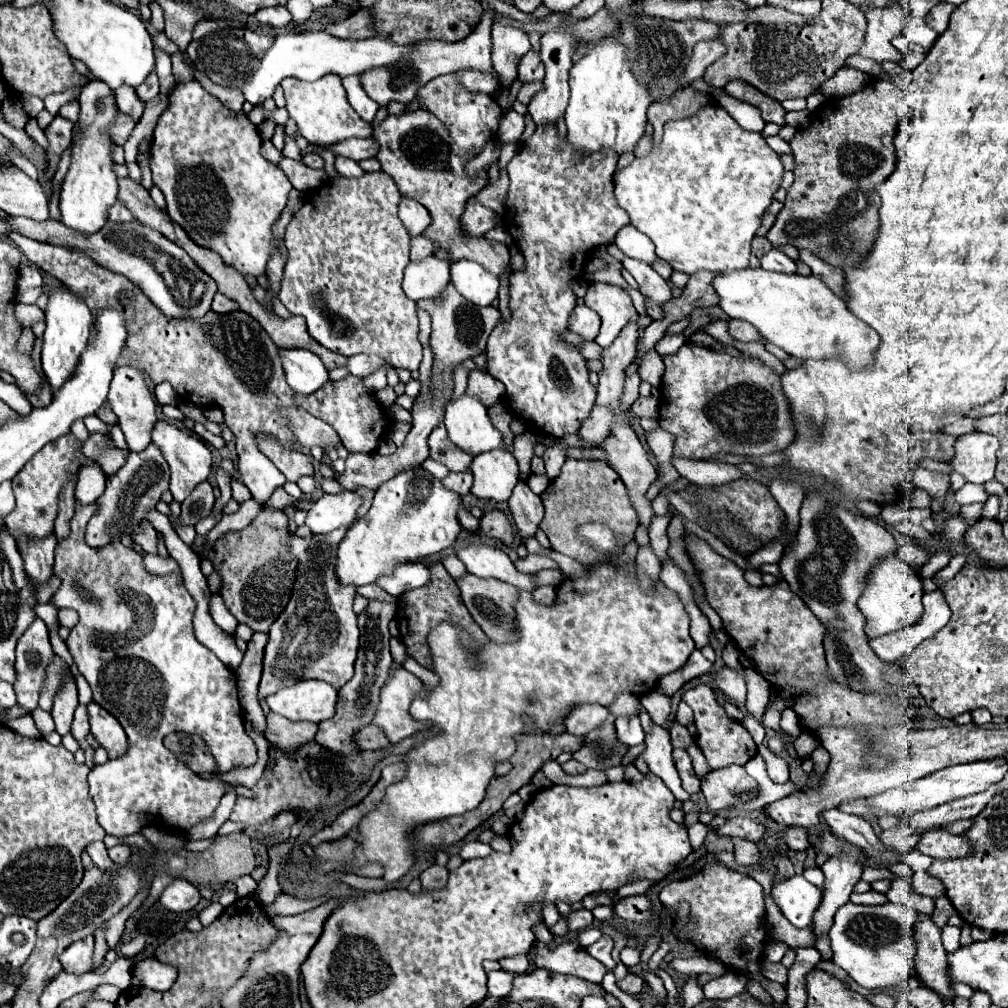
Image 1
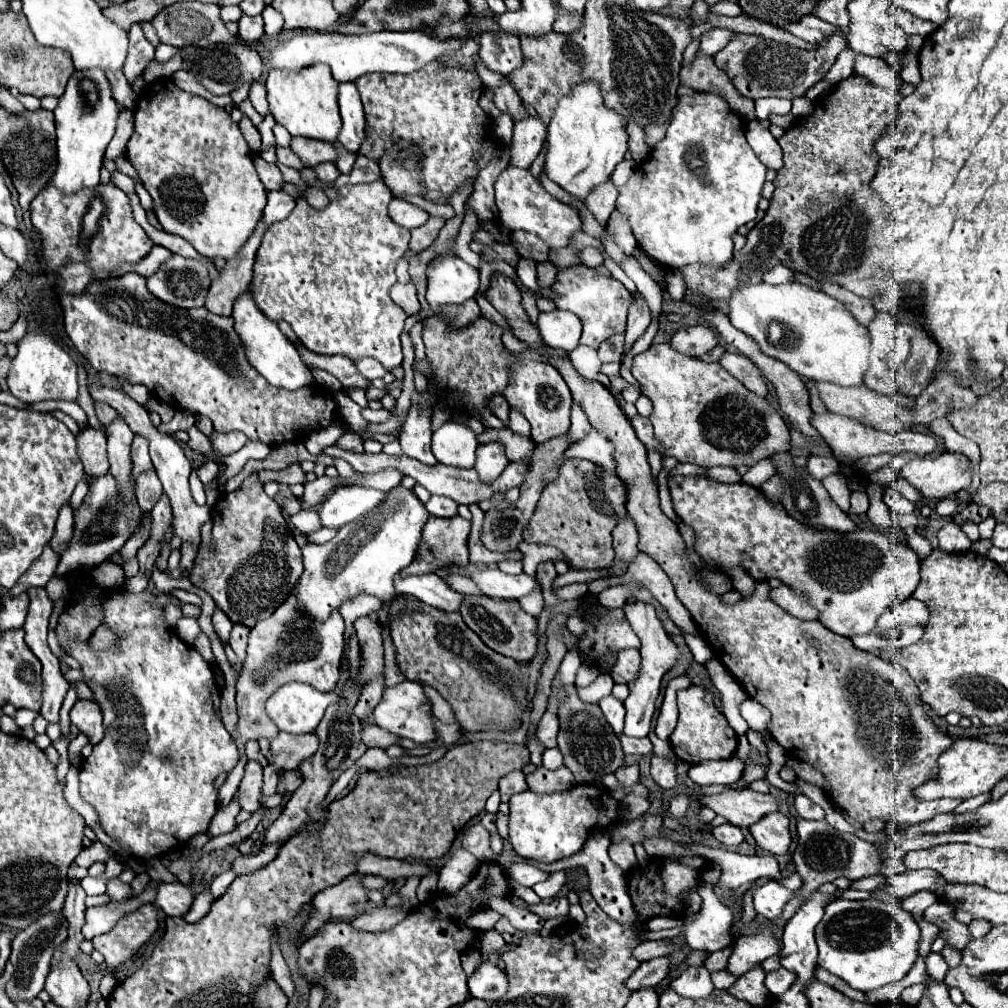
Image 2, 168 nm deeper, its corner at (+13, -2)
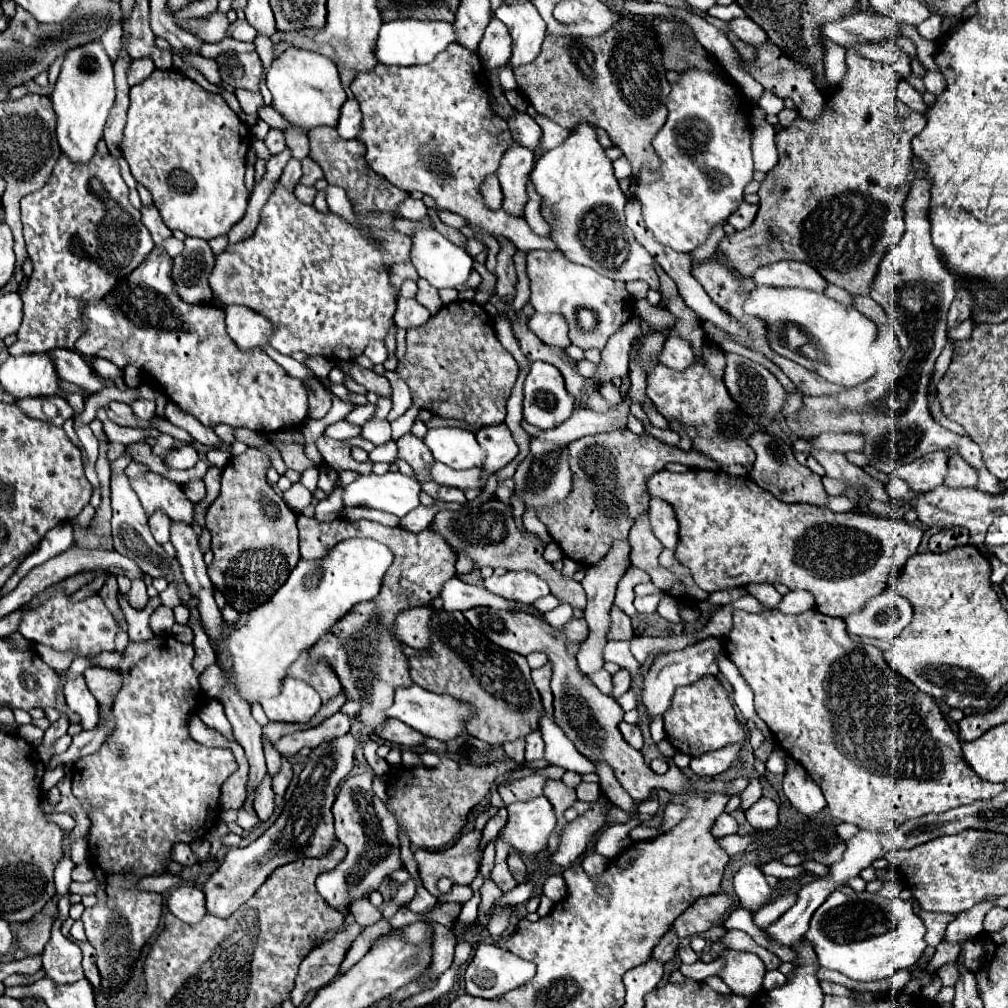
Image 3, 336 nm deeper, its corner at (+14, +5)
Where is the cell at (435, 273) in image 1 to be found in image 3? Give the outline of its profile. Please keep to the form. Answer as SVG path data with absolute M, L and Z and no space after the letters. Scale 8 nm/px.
M398 299L398 309L394 313L394 323L398 329L422 327L430 319L430 311L416 299Z

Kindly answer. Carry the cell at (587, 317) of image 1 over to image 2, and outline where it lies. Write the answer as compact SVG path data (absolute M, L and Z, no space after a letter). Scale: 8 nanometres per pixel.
M565 310L541 312L537 328L547 346L561 348L565 352L571 352L579 346L579 338L583 332L579 318L575 318L575 314Z

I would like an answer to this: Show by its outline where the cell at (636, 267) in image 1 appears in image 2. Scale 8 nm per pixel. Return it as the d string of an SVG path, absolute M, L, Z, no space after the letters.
M637 292L633 296L631 308L629 308L629 318L627 318L627 330L625 330L625 352L631 350L631 346L635 344L635 340L647 330L647 326L651 324L651 312L649 306L645 302L645 298Z

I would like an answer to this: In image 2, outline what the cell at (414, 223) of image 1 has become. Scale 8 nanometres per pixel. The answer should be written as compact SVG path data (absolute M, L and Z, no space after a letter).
M393 198L391 204L389 204L389 216L395 224L407 228L407 230L413 230L417 226L423 226L429 218L429 214L405 200L399 200L399 198Z

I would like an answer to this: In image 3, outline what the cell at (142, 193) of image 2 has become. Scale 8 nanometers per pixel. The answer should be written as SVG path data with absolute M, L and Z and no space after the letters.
M142 207L142 221L152 233L154 249L142 261L142 265L134 269L130 277L122 281L110 295L106 295L100 303L84 307L82 321L88 331L82 335L82 339L76 341L76 351L82 355L96 355L106 345L128 351L132 365L136 365L140 371L150 373L172 403L176 403L184 413L196 417L206 427L226 423L230 427L246 427L256 433L274 433L290 429L292 425L302 425L308 411L308 393L304 383L300 379L290 377L260 349L238 349L236 343L226 335L222 309L216 309L208 303L184 303L172 281L172 257L162 247L162 241L172 237L172 231L164 225L156 207Z

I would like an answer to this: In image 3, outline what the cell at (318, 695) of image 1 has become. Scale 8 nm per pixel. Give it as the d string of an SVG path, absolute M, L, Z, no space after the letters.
M294 677L284 679L278 697L262 699L266 717L282 723L308 723L321 706L321 698L314 688Z

